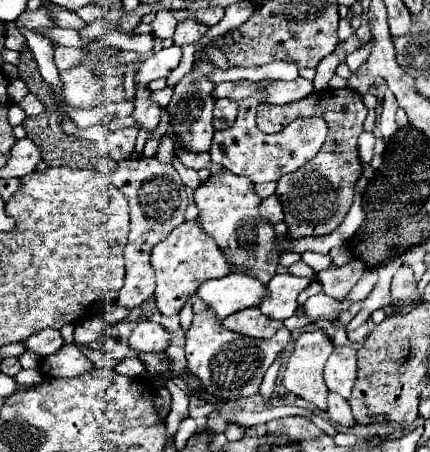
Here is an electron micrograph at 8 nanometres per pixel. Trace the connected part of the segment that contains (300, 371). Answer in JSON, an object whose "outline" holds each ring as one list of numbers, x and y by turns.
{"outline":[[308,331,296,339,296,347,286,363,282,383,294,395,314,403,326,411,328,387,322,379,324,363,334,351,332,341,324,331]]}

